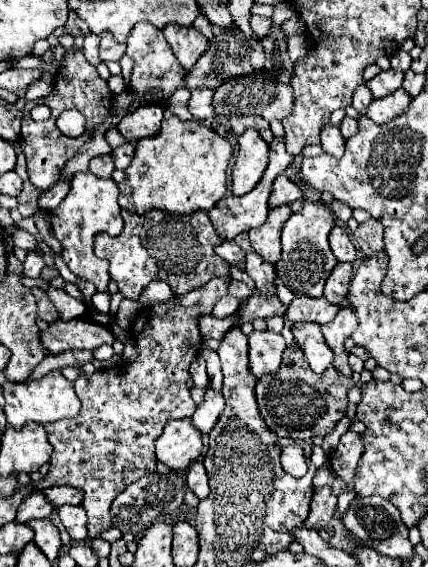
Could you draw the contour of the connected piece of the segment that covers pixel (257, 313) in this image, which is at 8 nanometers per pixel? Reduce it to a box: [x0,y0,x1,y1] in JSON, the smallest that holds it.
[238,294,288,322]

